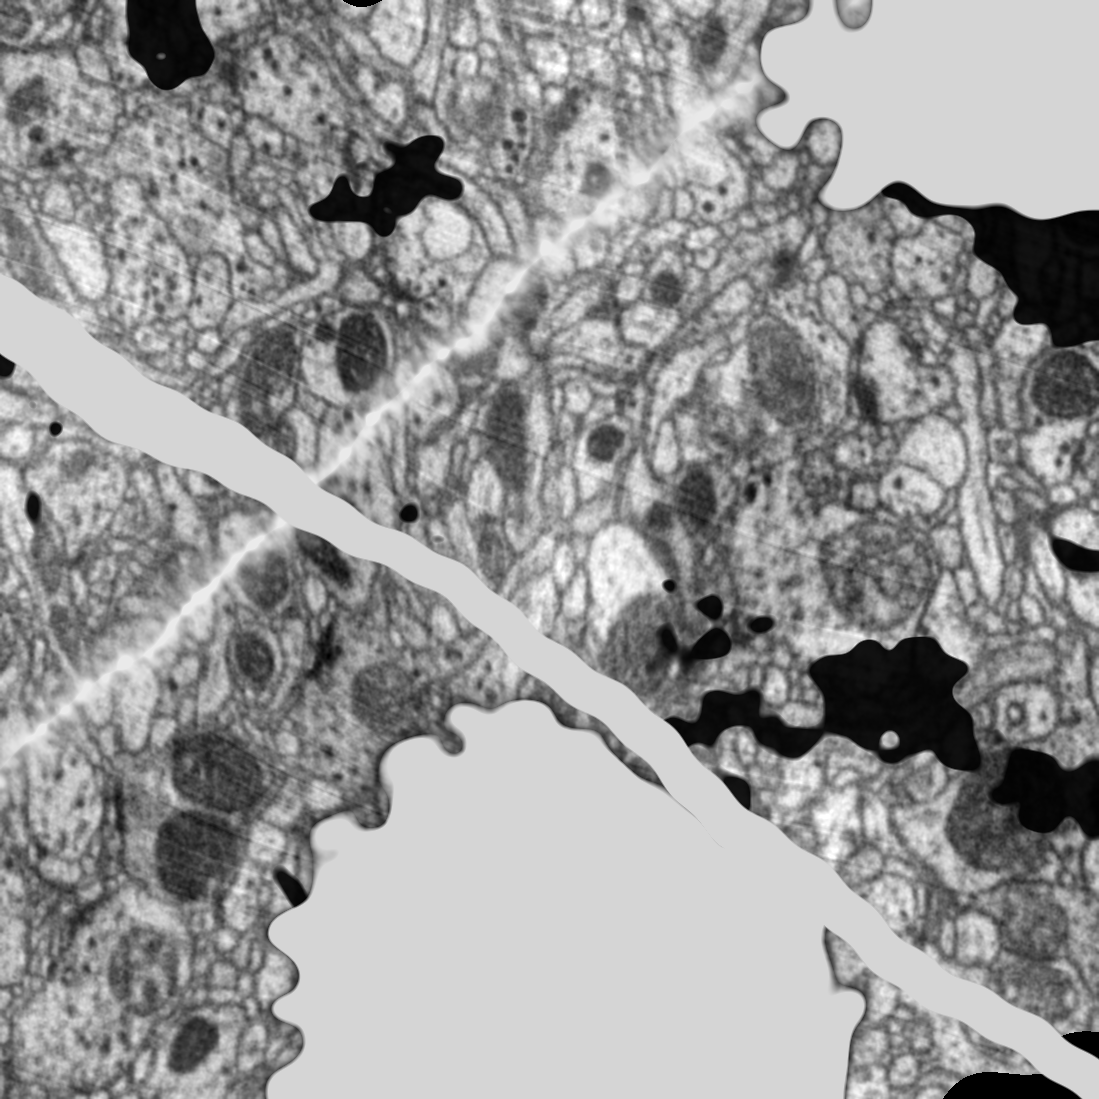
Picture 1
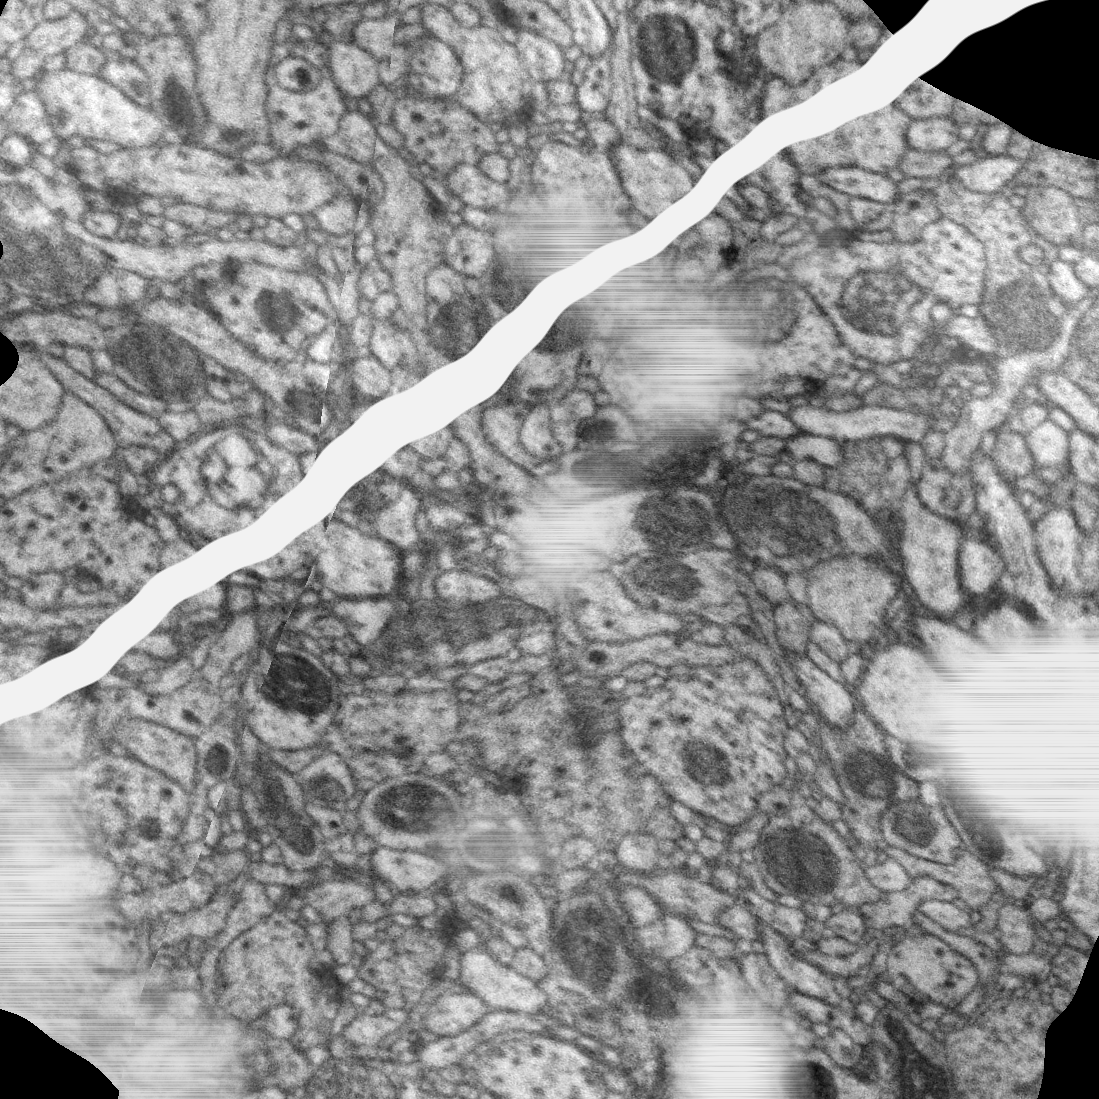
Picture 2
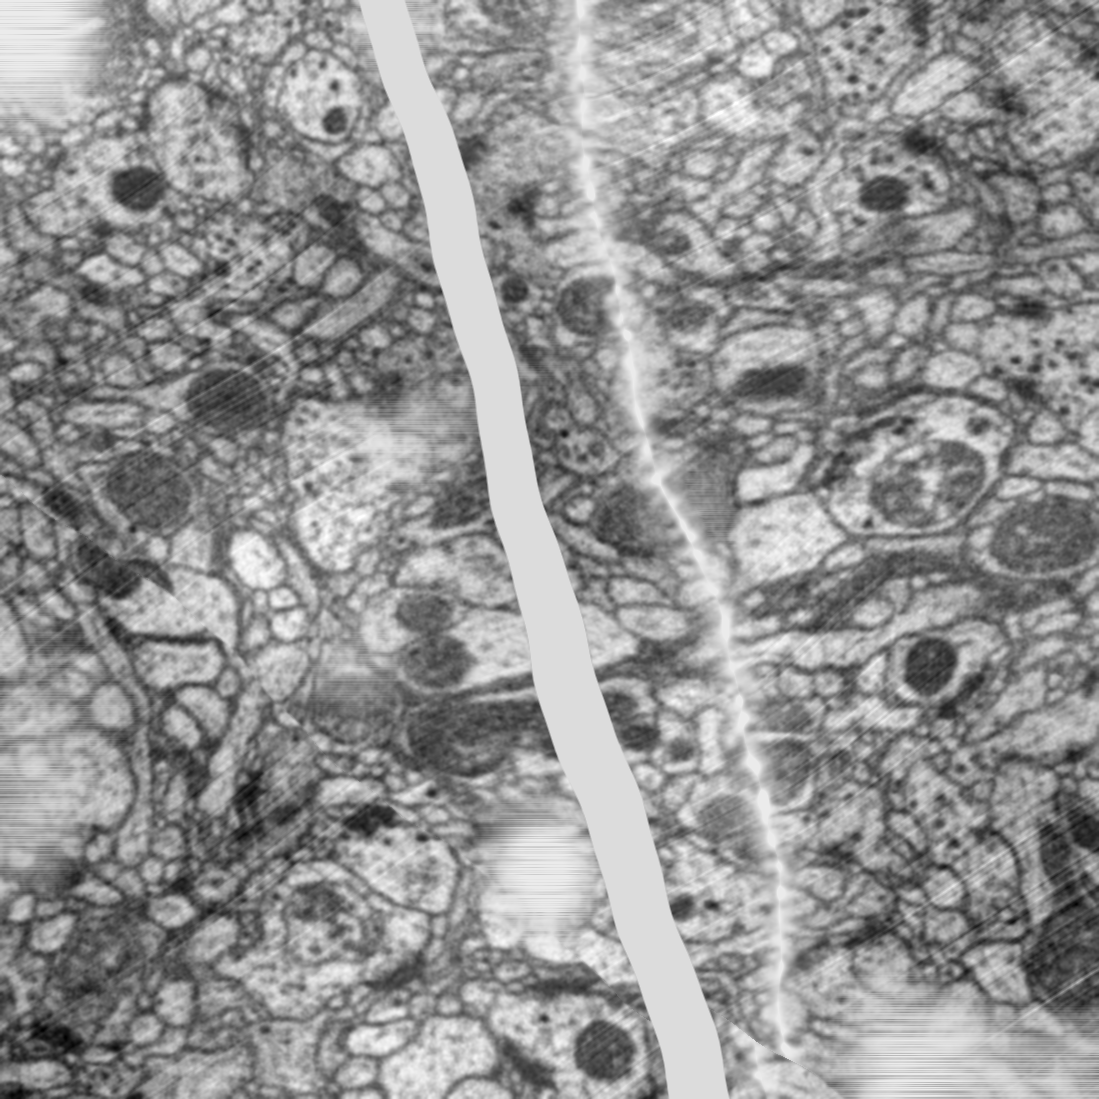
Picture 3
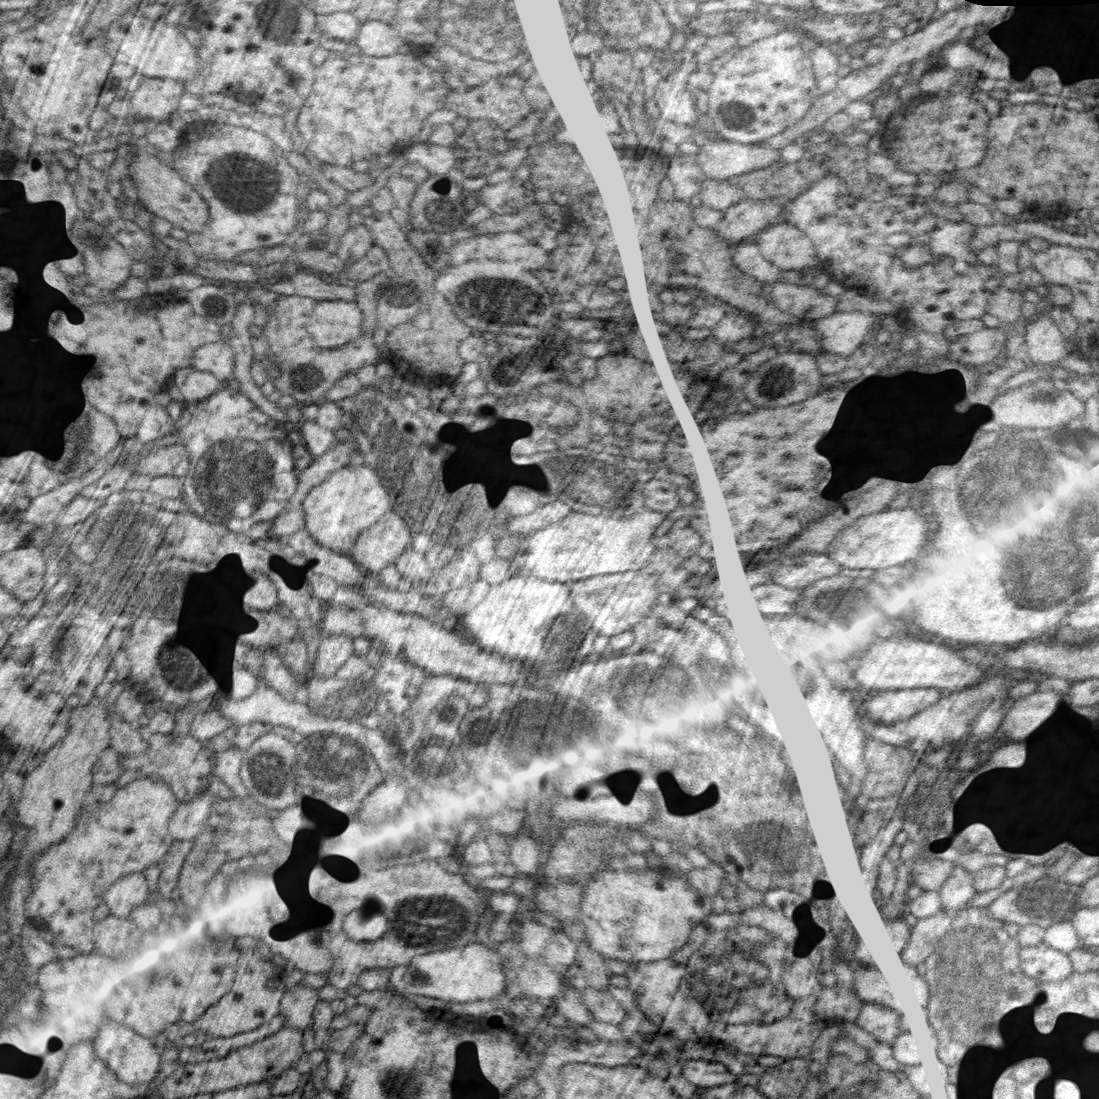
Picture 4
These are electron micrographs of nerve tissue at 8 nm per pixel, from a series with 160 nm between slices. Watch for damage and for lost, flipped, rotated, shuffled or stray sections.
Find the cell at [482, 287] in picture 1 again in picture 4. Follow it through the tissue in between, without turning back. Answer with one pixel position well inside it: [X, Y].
[339, 510]

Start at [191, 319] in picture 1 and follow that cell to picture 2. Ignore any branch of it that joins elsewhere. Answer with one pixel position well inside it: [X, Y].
[177, 756]

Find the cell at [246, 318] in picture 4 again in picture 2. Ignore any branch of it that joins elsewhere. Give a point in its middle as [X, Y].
[176, 675]

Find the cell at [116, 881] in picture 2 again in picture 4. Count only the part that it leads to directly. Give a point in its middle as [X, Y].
[157, 51]

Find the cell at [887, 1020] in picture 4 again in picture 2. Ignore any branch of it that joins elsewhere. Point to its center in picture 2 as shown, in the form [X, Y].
[1068, 286]

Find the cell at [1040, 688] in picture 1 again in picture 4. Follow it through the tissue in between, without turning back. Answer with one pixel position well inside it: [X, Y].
[752, 982]

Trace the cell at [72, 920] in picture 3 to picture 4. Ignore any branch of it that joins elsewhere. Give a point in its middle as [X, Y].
[1040, 963]

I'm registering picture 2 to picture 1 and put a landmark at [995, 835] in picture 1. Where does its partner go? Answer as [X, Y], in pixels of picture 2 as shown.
[1042, 334]

